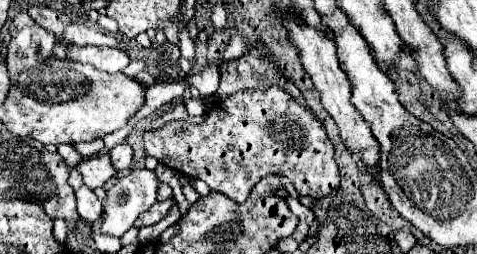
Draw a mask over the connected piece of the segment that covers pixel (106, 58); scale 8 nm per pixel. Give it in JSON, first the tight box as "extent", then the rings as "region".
{"extent":[52,43,130,73],"region":[[[56,43],[52,55],[56,59],[72,59],[84,65],[86,63],[94,65],[104,73],[120,73],[130,63],[130,57],[116,47],[78,47],[78,45]]]}

